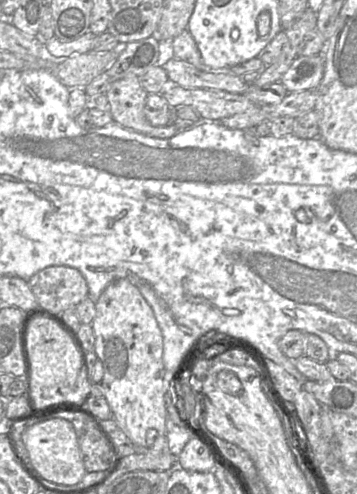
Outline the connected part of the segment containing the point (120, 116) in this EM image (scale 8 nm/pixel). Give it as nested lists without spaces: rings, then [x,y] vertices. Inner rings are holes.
[[[138,77],[113,82],[105,95],[110,104],[113,122],[123,127],[159,139],[169,139],[185,131],[175,126],[152,126],[147,121],[144,107],[148,93]]]

